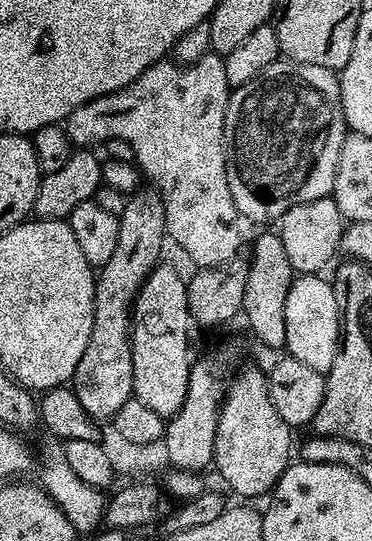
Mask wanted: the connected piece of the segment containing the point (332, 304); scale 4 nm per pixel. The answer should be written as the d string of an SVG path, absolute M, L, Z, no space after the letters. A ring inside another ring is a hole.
M315 274L294 277L287 292L287 340L284 349L288 357L303 360L307 368L328 372L335 364L343 329L343 307L333 290L332 281Z

